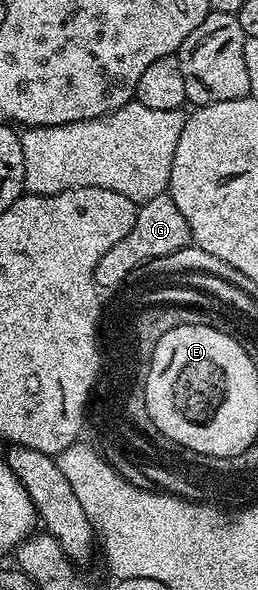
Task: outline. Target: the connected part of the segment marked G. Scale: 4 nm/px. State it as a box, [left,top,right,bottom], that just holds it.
[95,193,193,292]

